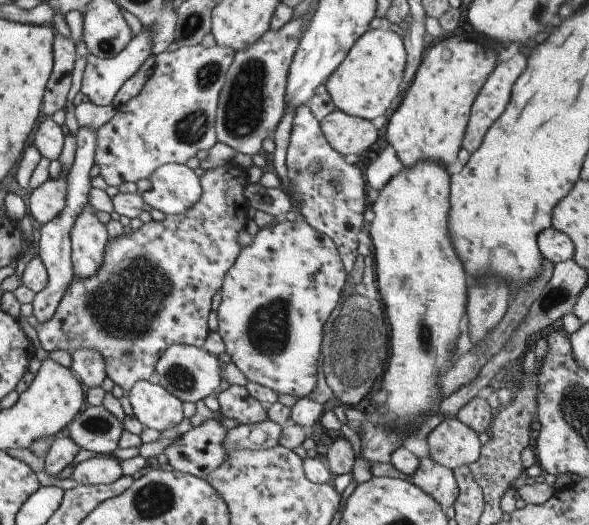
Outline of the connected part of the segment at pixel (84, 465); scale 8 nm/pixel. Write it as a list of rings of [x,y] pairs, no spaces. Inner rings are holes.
[[[94,457],[77,464],[71,478],[78,485],[107,485],[116,482],[122,475],[117,459]]]

